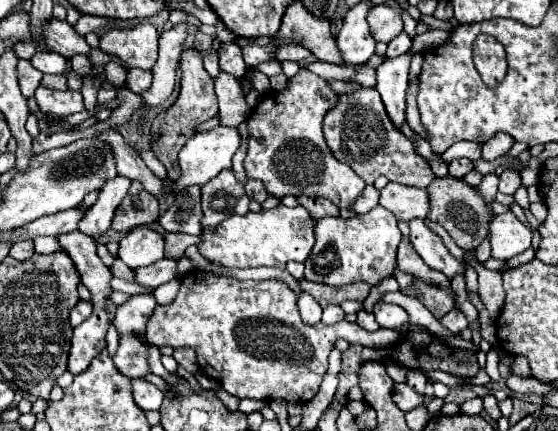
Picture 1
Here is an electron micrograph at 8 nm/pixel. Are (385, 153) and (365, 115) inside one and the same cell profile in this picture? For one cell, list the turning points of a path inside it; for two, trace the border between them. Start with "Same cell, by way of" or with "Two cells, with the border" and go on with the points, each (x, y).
Same cell, by way of (381, 134)

